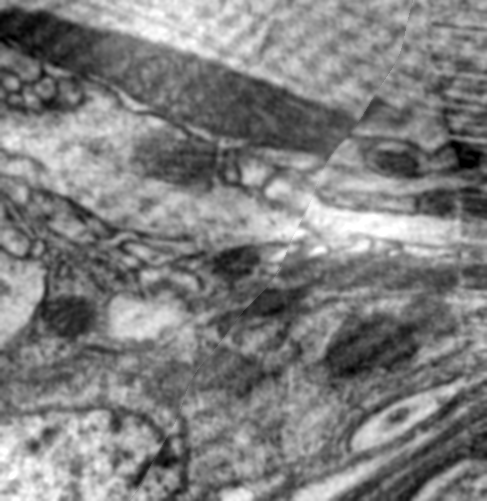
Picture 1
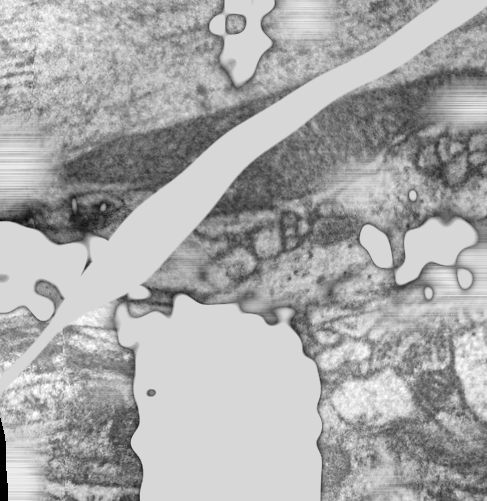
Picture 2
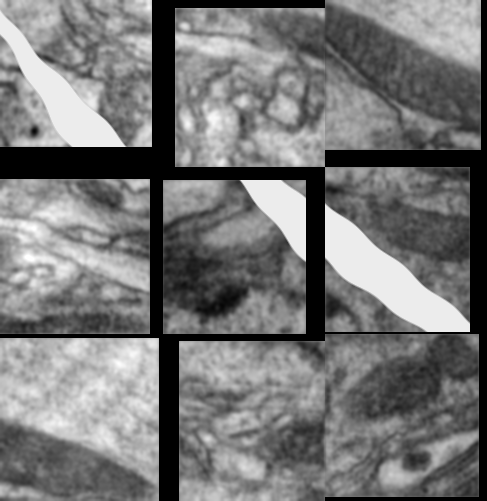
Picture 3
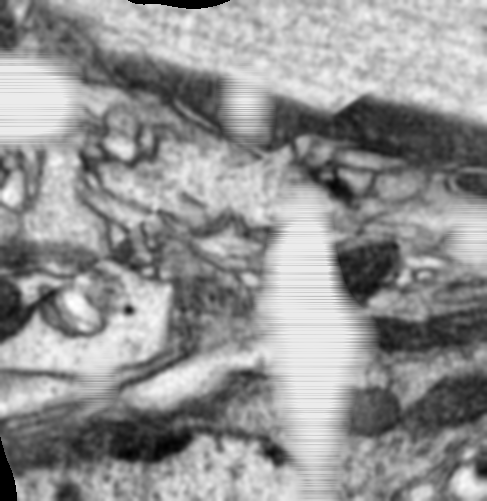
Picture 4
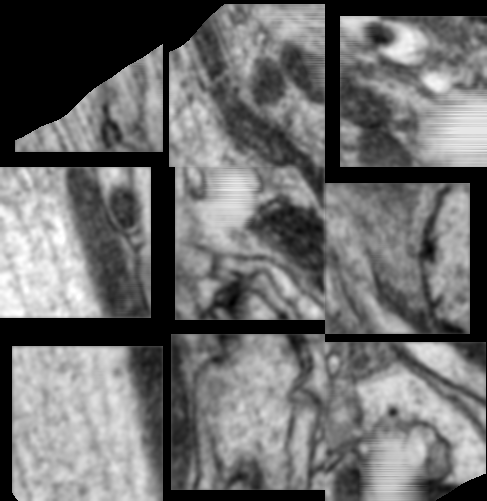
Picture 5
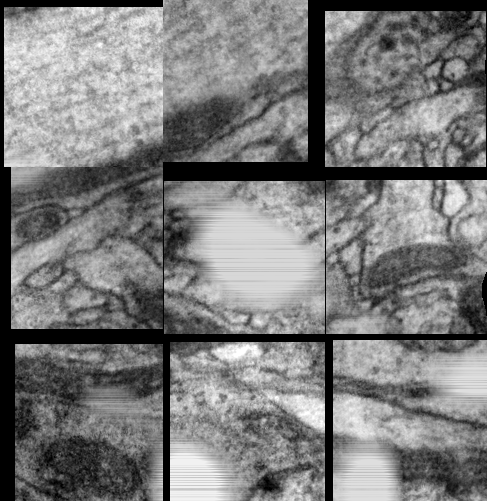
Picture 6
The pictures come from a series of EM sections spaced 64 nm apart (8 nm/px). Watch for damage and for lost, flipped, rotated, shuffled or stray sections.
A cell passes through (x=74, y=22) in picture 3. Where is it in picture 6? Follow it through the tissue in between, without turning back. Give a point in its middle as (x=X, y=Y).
(x=350, y=258)

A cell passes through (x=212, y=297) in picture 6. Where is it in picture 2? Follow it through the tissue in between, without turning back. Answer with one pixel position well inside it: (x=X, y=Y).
(x=356, y=327)

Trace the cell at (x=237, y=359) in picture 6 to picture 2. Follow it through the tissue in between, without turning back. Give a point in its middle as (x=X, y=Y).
(x=351, y=354)

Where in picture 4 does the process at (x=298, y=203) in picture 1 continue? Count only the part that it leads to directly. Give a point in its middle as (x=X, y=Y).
(x=372, y=207)

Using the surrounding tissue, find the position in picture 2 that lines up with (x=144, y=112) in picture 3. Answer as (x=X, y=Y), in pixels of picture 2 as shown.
(x=407, y=372)

